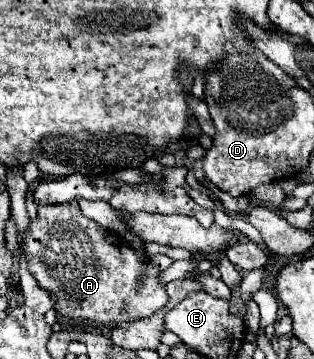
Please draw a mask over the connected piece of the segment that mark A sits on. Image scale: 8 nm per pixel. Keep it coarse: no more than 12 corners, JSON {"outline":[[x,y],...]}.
{"outline":[[78,201],[38,207],[24,253],[66,319],[168,303],[158,271]]}

